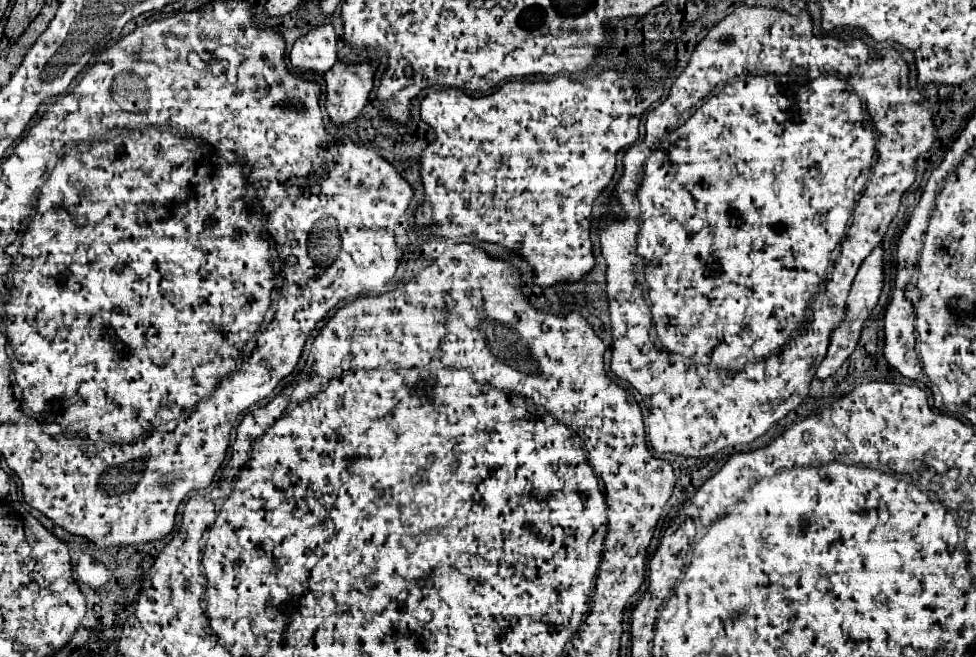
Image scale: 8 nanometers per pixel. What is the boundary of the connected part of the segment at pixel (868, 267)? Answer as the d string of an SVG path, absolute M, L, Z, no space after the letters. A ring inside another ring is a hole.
M878 245L878 249L874 249L874 253L870 253L870 257L866 257L866 261L862 263L862 267L860 267L860 271L858 271L858 275L856 275L856 279L852 283L852 289L850 289L848 299L846 299L846 315L844 315L844 321L830 333L828 353L826 353L824 361L816 367L816 377L818 379L826 379L826 377L834 375L840 369L840 365L850 357L850 353L854 351L854 347L858 343L860 331L864 327L864 321L868 319L870 311L878 303L882 285L884 285L884 275L882 275L882 247Z

